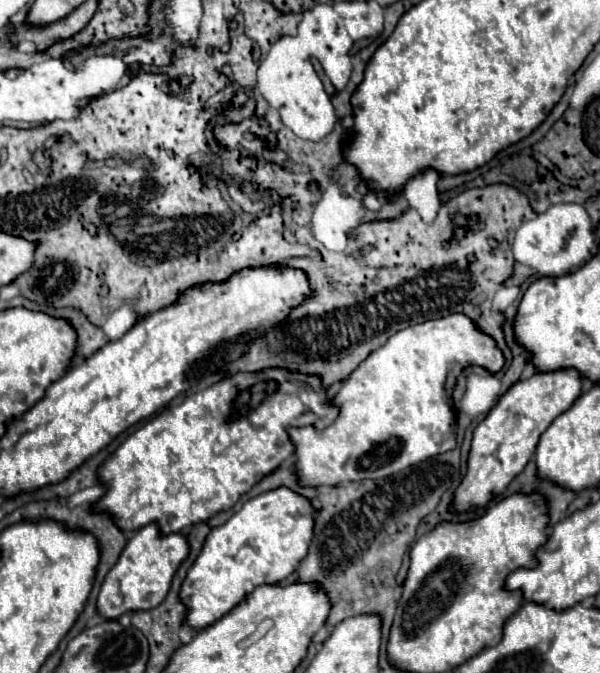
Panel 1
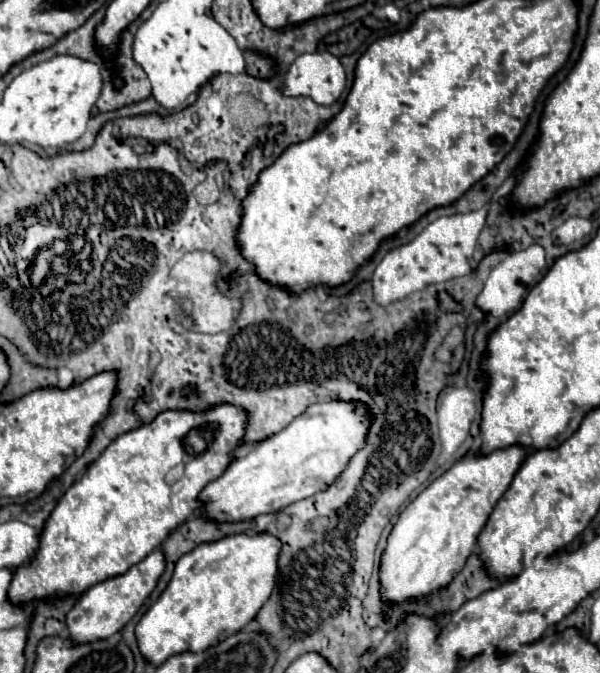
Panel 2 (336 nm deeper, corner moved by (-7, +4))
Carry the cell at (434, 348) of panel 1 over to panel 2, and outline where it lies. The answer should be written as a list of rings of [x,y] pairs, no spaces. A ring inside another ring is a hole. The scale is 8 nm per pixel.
[[[344,401],[316,403],[316,405],[310,405],[300,417],[296,417],[280,433],[256,443],[239,446],[233,453],[232,463],[226,467],[222,477],[218,477],[216,481],[210,481],[198,495],[198,501],[204,505],[204,517],[210,521],[238,523],[238,521],[254,519],[264,513],[278,513],[300,499],[306,499],[318,491],[324,491],[330,483],[338,479],[338,475],[344,471],[352,455],[358,449],[362,449],[366,443],[370,415],[368,413],[360,415],[356,411],[358,407],[360,403],[344,403]]]

